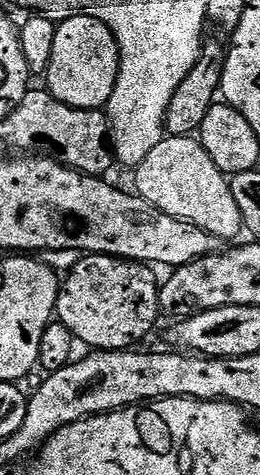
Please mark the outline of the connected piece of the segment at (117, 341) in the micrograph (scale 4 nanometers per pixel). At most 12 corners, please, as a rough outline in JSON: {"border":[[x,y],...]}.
{"border":[[83,255],[58,324],[95,351],[130,350],[161,317],[146,264]]}

